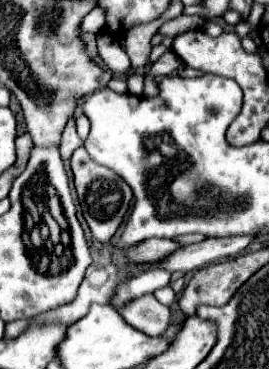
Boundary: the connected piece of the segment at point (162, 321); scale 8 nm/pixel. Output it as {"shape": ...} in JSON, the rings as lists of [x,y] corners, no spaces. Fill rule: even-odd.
{"shape":[[[144,294],[144,296],[130,300],[128,304],[116,308],[116,310],[132,328],[136,328],[148,336],[162,334],[170,324],[168,306],[160,304],[154,298],[154,294]]]}

